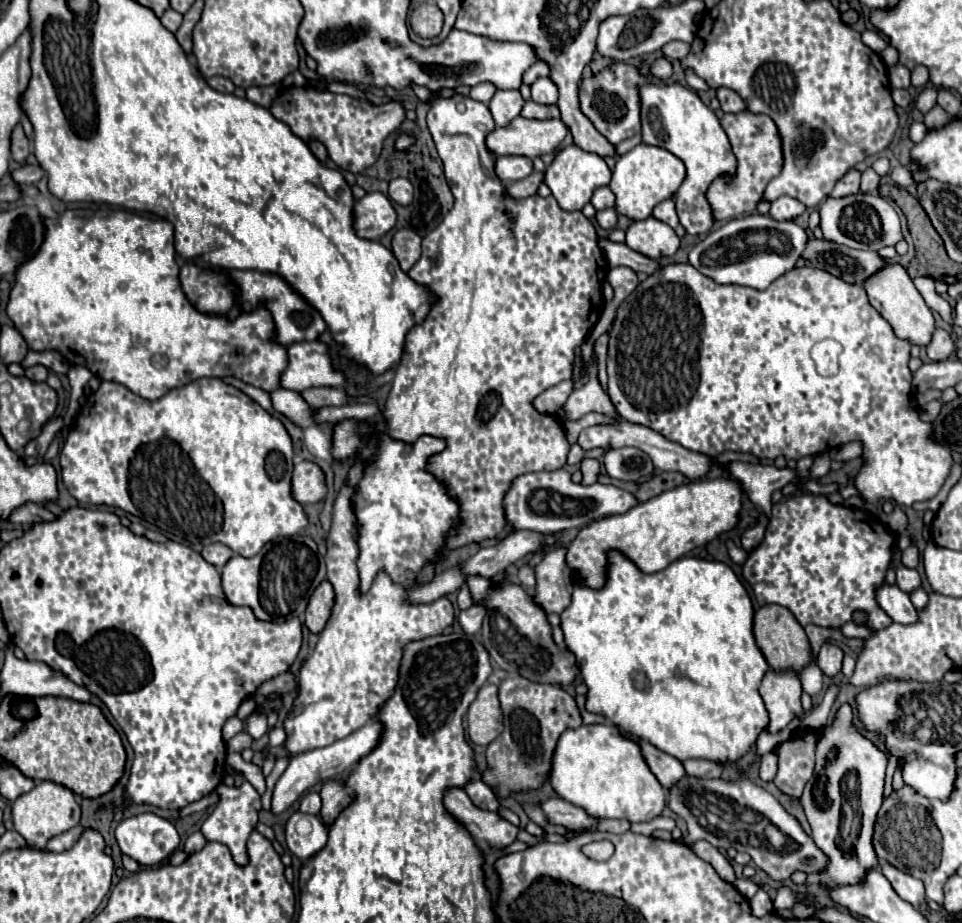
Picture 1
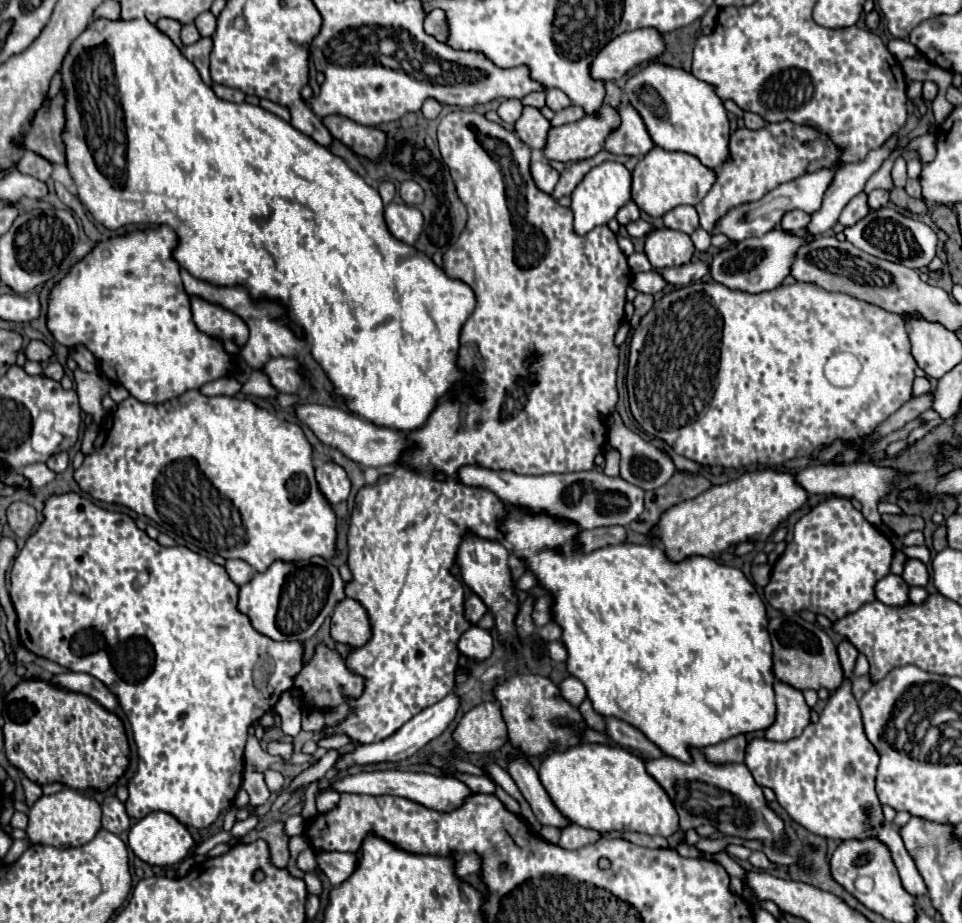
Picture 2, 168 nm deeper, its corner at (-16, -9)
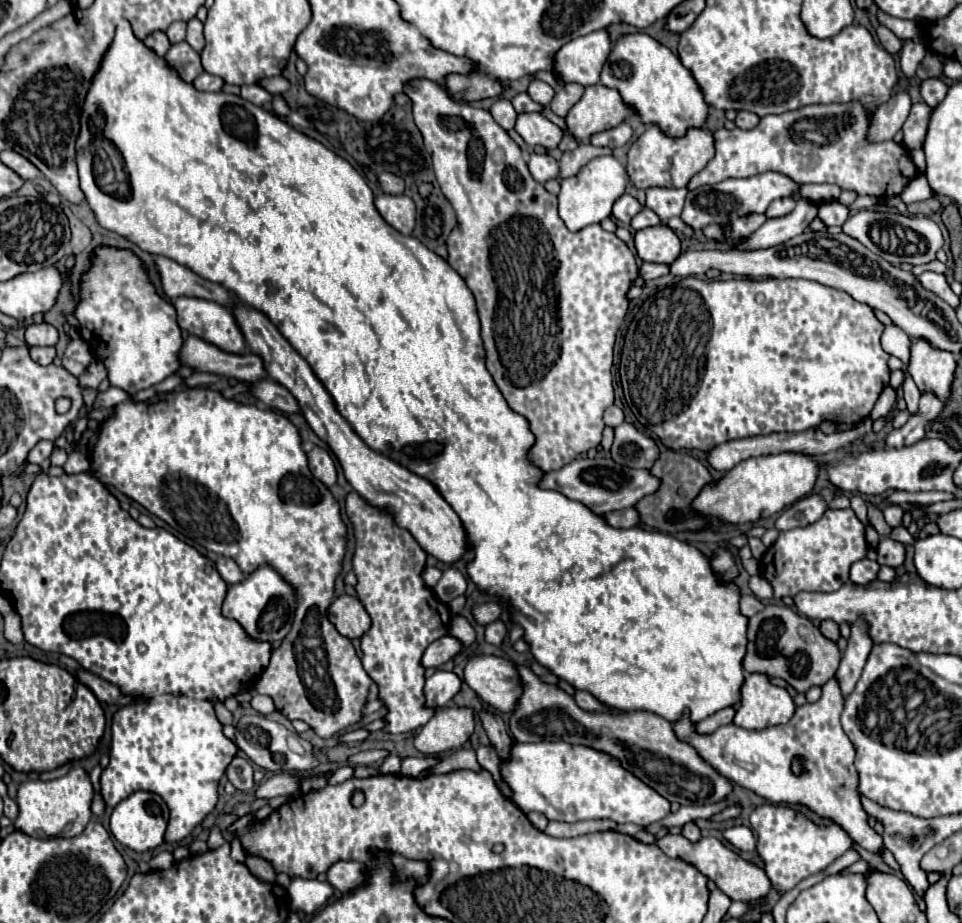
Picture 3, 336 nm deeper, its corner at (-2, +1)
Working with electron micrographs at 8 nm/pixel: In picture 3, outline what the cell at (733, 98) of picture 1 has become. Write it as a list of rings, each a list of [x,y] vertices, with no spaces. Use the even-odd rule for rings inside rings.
[[[742,110],[742,112],[738,112],[738,116],[736,116],[736,126],[742,128],[742,130],[756,128],[758,122],[760,122],[760,118],[758,118],[756,114],[752,114],[752,112],[744,112],[744,110]]]

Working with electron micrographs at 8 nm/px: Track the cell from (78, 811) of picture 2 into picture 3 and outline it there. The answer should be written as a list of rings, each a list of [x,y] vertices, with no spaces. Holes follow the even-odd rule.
[[[76,766],[72,768],[66,776],[56,778],[56,780],[28,780],[20,784],[18,788],[18,808],[20,814],[14,822],[14,826],[34,838],[52,838],[58,834],[66,834],[66,838],[78,836],[88,820],[92,818],[92,800],[94,800],[94,786],[90,782],[90,776],[84,768]]]

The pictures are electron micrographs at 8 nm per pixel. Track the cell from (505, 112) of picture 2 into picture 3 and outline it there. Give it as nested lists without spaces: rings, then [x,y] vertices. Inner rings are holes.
[[[500,98],[500,100],[496,100],[496,102],[492,104],[490,114],[494,116],[494,120],[496,120],[504,130],[512,130],[514,124],[516,124],[516,116],[518,116],[516,110],[512,108],[510,100],[504,100],[504,98]]]

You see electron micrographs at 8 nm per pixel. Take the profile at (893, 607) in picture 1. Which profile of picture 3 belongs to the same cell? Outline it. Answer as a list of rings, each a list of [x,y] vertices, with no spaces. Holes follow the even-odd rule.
[[[862,558],[862,560],[858,560],[858,562],[854,562],[850,566],[850,580],[854,584],[868,584],[868,582],[876,580],[878,568],[880,568],[878,562],[868,560],[868,558]]]

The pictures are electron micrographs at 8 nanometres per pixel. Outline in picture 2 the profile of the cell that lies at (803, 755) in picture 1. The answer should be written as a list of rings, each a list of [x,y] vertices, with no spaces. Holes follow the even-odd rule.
[[[844,680],[844,684],[830,696],[820,720],[806,726],[798,738],[788,742],[754,738],[746,748],[744,764],[760,786],[770,786],[776,792],[780,806],[790,814],[790,818],[810,832],[836,840],[878,836],[878,840],[888,844],[892,852],[904,890],[914,898],[928,894],[924,878],[906,852],[898,830],[882,816],[874,790],[878,754],[864,734],[860,708],[852,696],[850,680]]]

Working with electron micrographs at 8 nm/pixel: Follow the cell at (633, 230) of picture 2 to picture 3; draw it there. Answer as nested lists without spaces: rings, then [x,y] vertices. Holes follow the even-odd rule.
[[[644,208],[640,214],[636,214],[632,218],[632,222],[630,222],[630,226],[634,230],[642,230],[642,228],[650,228],[650,226],[660,226],[660,224],[664,224],[664,222],[652,210],[648,210],[648,208]]]

